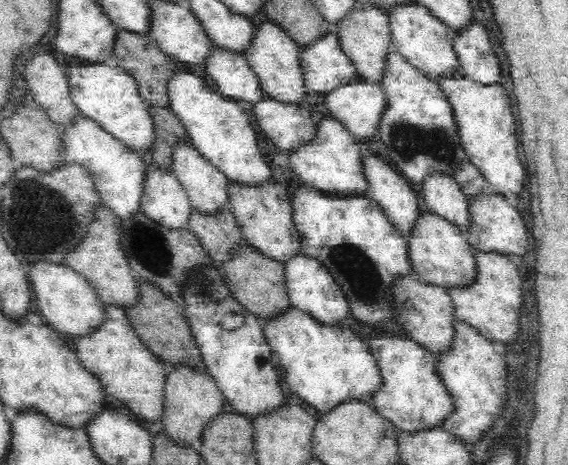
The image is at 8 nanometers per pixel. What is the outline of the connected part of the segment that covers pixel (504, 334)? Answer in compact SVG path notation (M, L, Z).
M474 249L475 266L472 281L465 286L446 287L451 298L454 318L466 322L491 342L508 345L519 334L519 308L523 302L522 284L517 267L507 255Z

